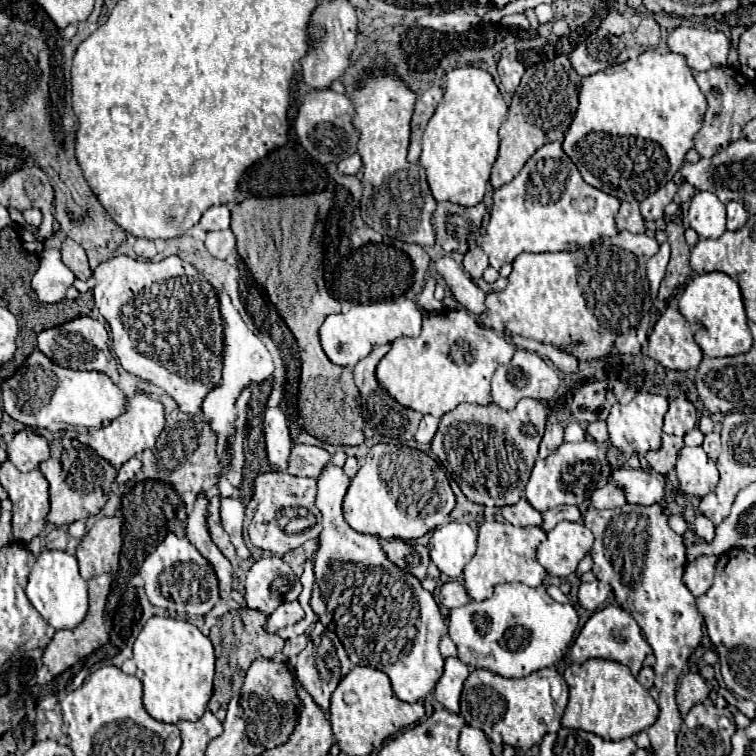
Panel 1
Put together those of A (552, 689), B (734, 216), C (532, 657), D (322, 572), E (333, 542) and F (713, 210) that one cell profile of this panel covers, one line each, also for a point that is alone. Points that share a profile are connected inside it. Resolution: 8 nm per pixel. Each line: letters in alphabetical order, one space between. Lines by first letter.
A
B
C
D E
F

